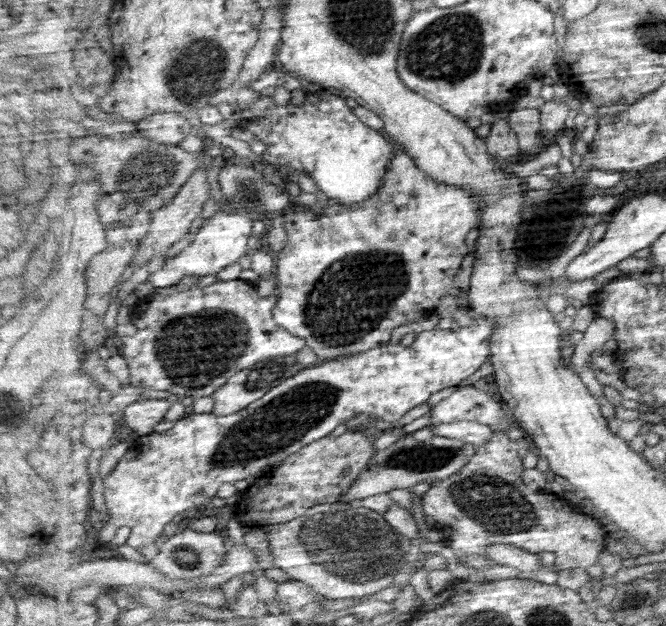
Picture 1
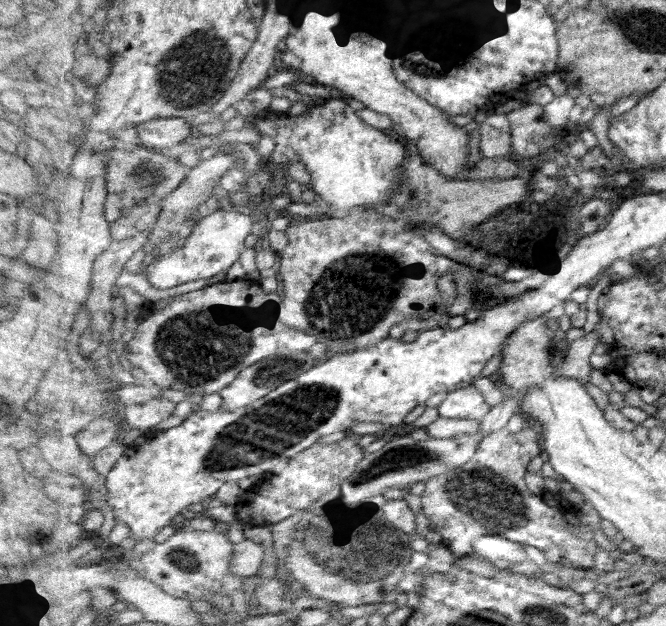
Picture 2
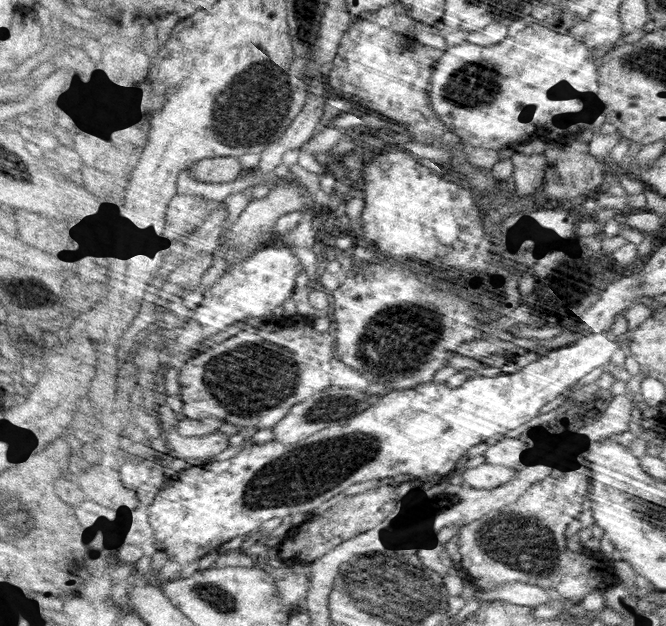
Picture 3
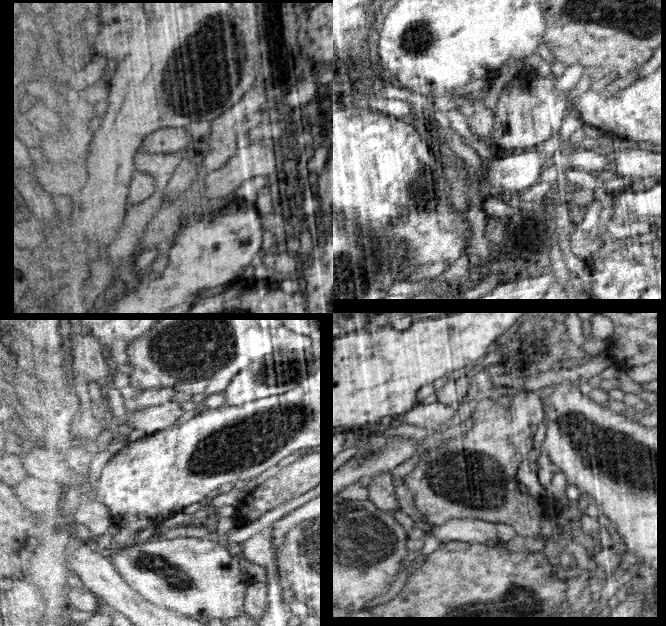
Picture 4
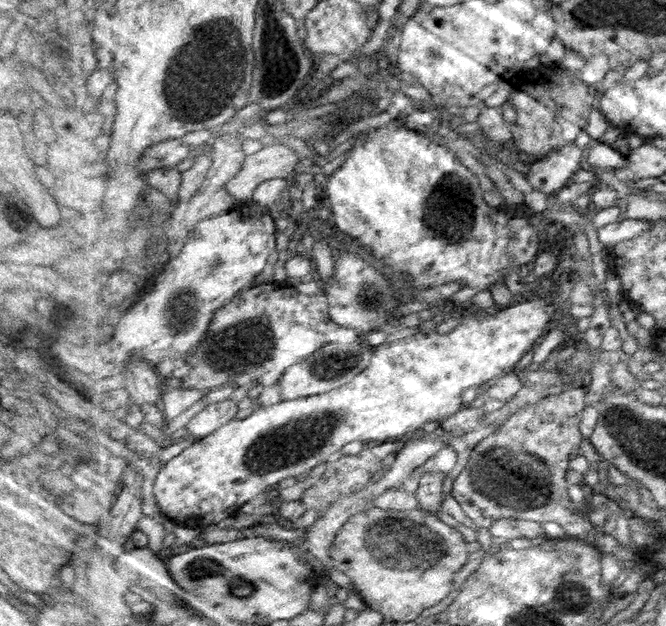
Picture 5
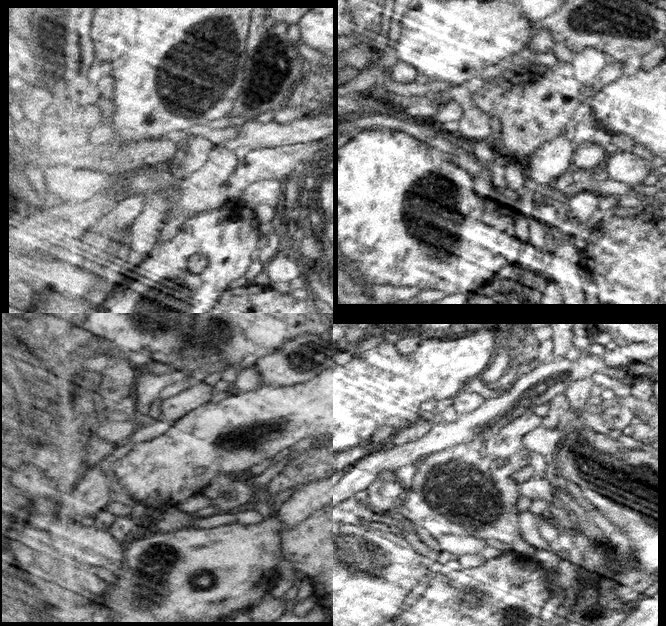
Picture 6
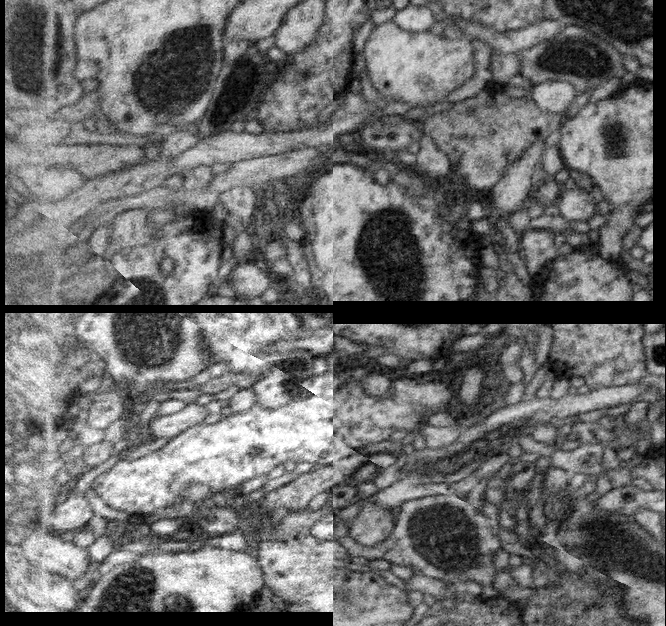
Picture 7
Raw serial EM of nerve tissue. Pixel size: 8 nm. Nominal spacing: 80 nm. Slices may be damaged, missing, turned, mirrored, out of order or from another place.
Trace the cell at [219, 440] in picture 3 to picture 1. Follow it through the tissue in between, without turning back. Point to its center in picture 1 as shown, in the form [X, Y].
[143, 416]

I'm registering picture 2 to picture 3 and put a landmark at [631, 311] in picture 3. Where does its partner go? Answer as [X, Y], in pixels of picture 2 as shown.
[600, 268]

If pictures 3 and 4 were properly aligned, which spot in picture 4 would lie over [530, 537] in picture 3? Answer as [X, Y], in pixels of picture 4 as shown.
[481, 476]

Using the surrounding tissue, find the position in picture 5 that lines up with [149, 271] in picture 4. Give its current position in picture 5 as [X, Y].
[161, 282]

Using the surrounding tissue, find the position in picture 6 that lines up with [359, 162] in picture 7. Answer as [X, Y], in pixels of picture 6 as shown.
[401, 133]

